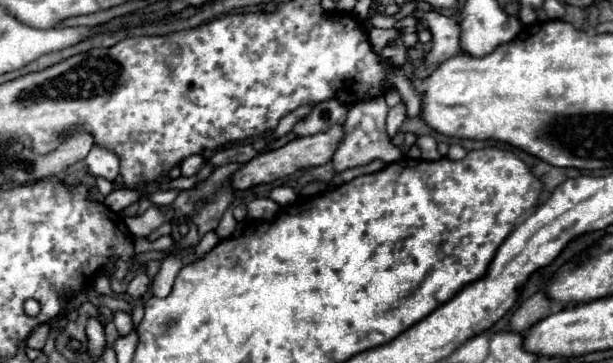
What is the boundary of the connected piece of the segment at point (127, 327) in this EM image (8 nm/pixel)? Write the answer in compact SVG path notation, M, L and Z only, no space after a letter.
M116 311L114 313L114 323L118 327L118 331L122 335L128 335L132 331L132 317L130 317L130 311Z

